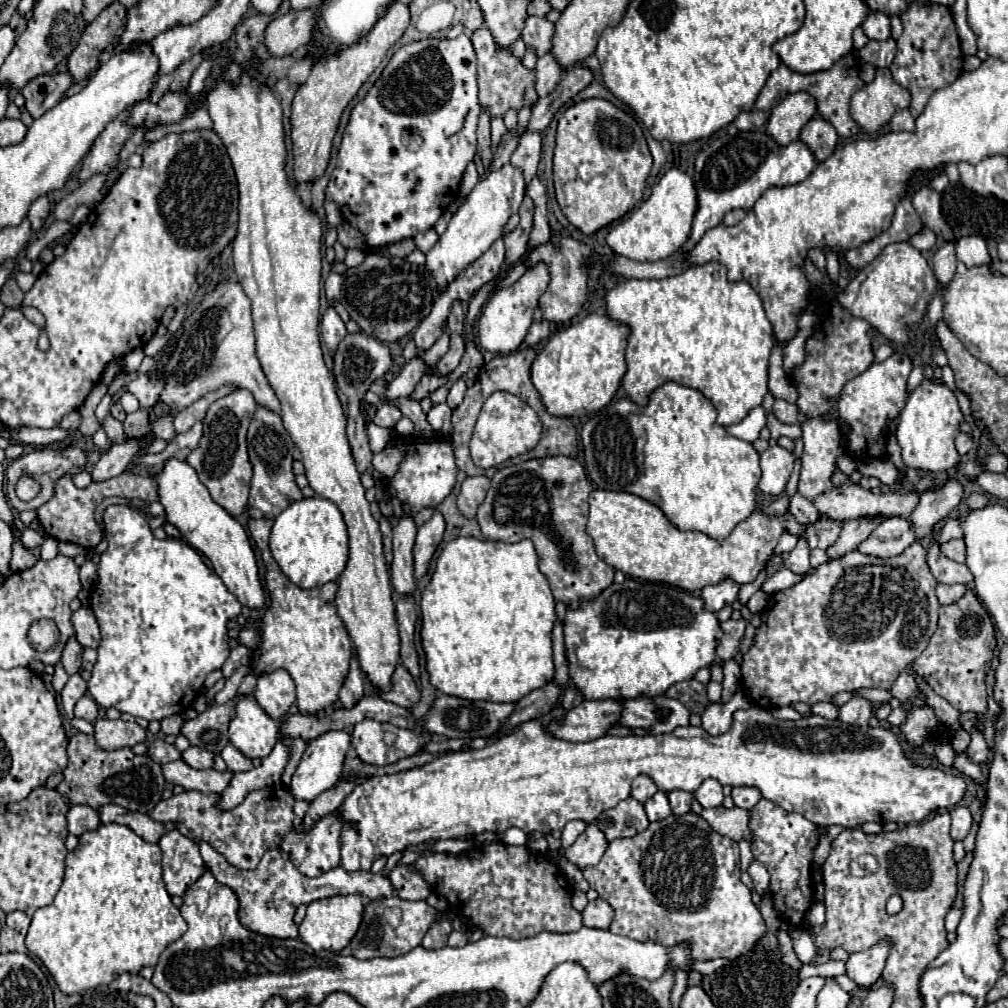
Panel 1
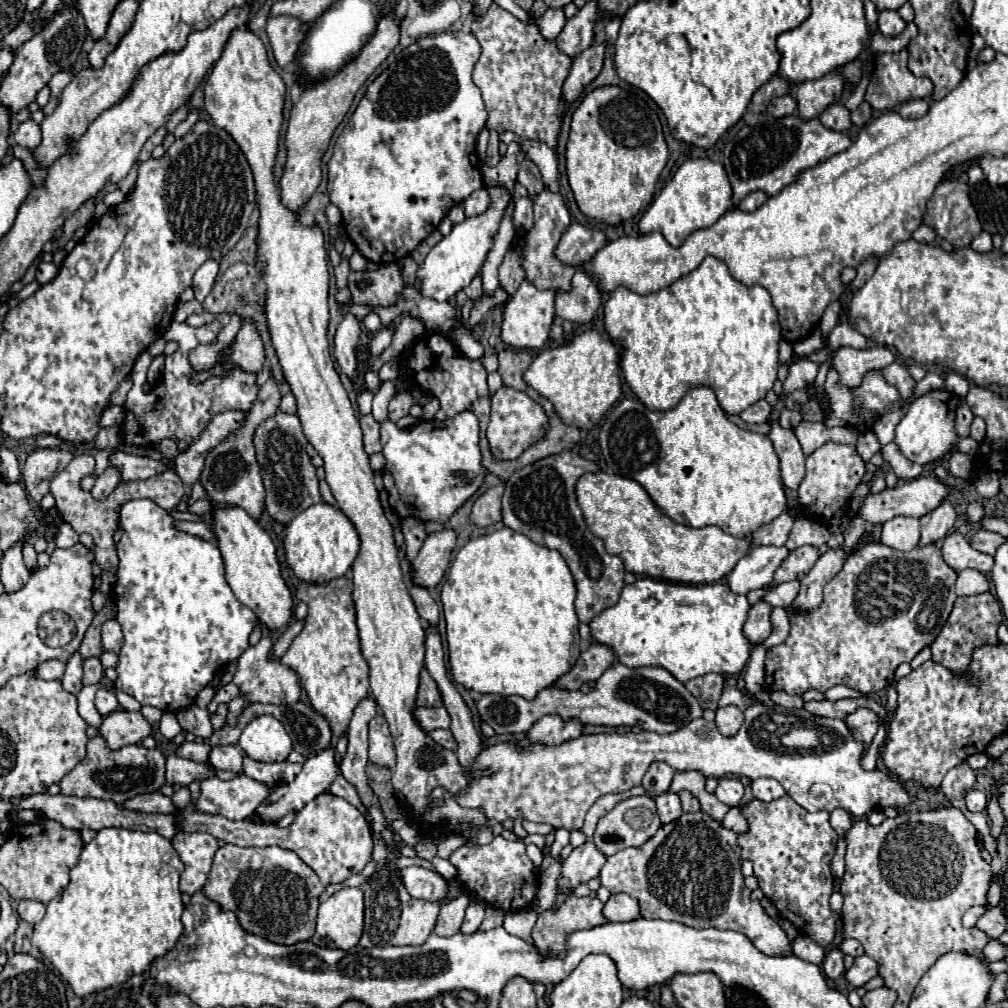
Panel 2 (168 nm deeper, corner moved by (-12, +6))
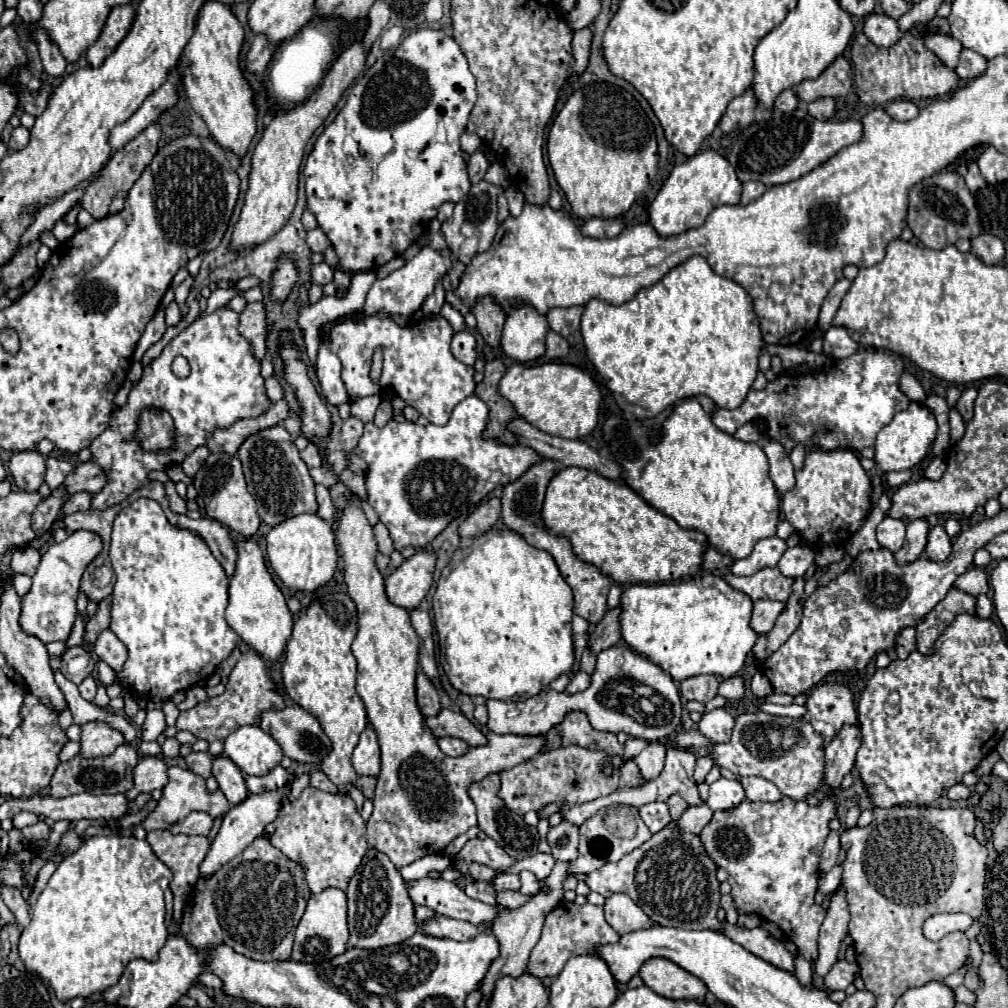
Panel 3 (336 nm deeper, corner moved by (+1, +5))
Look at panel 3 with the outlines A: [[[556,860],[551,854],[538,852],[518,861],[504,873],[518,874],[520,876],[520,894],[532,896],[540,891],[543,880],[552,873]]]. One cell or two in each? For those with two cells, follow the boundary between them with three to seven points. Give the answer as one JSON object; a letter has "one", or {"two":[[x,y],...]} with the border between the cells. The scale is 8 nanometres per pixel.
{"A":{"two":[[519,874],[523,869],[527,869],[541,883]]}}

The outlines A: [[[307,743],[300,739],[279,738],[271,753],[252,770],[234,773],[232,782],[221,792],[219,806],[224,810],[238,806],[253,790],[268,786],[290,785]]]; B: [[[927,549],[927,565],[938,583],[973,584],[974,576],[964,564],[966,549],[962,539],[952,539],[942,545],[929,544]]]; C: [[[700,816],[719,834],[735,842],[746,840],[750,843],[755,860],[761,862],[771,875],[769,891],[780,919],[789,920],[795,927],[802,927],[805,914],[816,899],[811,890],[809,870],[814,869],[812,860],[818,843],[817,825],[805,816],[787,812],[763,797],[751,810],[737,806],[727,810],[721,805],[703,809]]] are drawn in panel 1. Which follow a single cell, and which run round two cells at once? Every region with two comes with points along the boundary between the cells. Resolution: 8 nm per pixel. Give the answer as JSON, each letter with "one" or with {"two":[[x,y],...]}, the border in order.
{"A":{"two":[[281,738],[290,750],[287,764],[280,776],[279,781],[281,783]]},"B":{"two":[[940,545],[939,549],[947,557],[963,563]]},"C":{"two":[[750,810],[748,825],[752,833],[751,843]]}}

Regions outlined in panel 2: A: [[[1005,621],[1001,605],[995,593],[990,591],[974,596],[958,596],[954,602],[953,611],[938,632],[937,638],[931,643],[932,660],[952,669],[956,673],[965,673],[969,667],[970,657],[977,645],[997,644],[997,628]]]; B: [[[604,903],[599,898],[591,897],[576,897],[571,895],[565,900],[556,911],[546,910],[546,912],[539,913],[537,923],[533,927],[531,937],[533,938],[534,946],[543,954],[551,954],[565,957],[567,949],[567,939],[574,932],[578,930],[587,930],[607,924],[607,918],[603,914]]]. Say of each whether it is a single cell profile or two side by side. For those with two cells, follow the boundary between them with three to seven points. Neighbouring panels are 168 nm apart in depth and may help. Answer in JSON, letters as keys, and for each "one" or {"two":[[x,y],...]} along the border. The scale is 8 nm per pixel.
{"A":"one","B":"one"}

